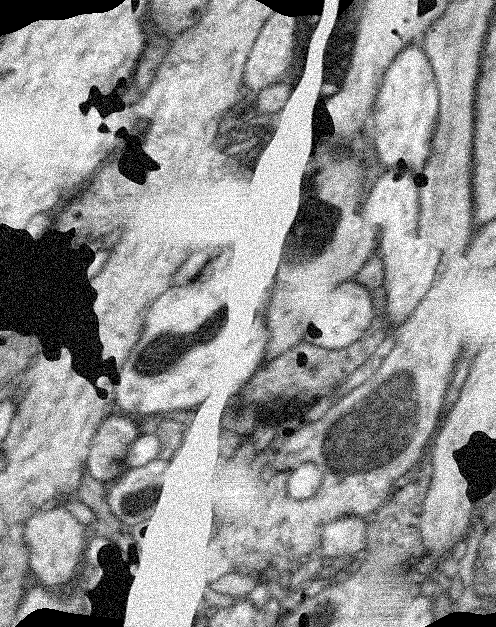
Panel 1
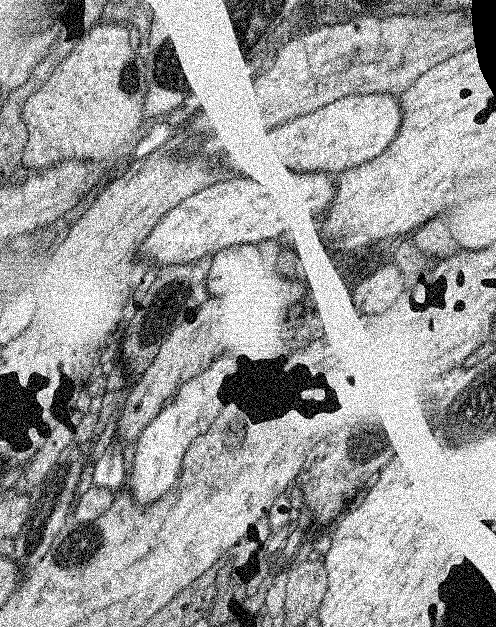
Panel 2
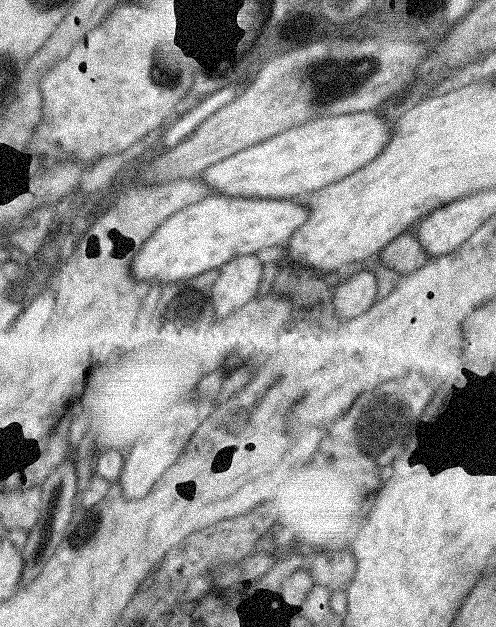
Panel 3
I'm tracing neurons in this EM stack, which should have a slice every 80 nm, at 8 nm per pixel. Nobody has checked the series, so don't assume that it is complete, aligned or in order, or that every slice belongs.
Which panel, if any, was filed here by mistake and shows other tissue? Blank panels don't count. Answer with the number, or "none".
none

